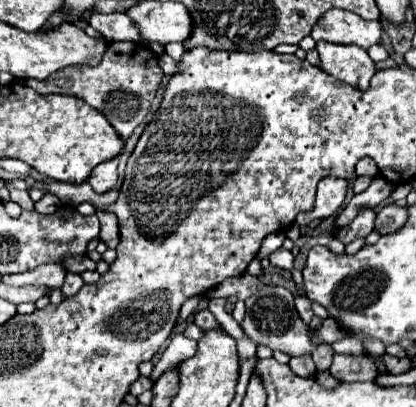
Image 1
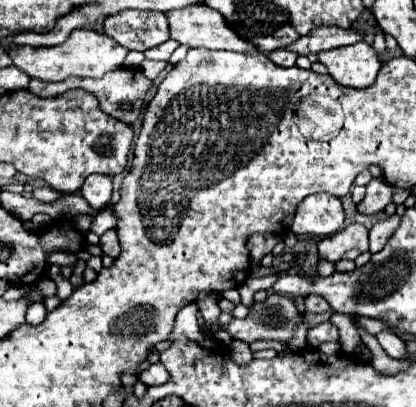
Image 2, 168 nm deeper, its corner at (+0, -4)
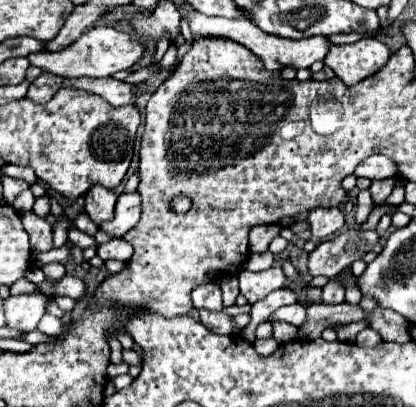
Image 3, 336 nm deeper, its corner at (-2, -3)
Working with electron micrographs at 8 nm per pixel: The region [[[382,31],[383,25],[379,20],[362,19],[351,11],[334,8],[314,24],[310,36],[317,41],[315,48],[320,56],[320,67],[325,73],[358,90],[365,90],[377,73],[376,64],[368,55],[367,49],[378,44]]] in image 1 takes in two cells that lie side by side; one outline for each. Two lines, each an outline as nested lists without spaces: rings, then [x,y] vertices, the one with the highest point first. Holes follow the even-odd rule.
[[[330,9],[314,24],[310,36],[314,41],[329,41],[339,45],[355,44],[362,49],[377,45],[383,25],[379,20],[362,19],[345,9]]]
[[[318,41],[315,48],[320,56],[320,67],[325,73],[358,90],[368,89],[377,70],[367,49],[355,44],[339,45],[329,41]]]

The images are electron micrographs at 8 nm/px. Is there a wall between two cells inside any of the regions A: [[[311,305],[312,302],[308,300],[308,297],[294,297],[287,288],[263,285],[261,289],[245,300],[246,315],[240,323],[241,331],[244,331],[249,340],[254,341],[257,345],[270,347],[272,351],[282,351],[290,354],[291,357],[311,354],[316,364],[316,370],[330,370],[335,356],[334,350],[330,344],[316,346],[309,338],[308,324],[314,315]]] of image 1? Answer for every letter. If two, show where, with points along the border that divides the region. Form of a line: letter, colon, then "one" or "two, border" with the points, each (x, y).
A: two, border (295, 297), (294, 308), (307, 325)

